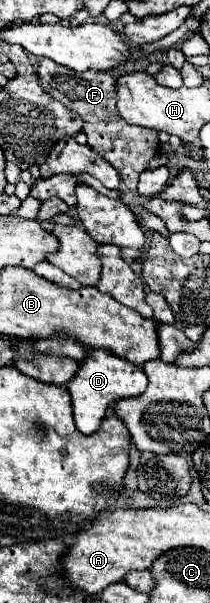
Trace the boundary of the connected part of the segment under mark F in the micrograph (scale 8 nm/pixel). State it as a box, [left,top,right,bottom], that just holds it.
[38,58,158,190]

